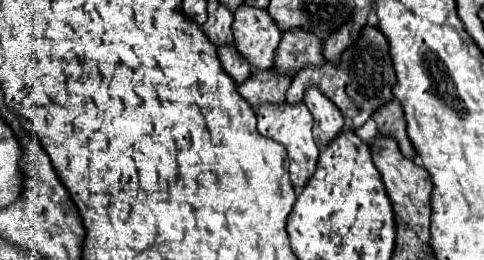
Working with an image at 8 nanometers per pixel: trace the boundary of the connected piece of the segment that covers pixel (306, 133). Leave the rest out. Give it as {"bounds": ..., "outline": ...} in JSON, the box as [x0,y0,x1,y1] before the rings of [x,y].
{"bounds":[256,102,318,188],"outline":[[[298,102],[298,104],[262,104],[258,110],[256,110],[256,116],[258,116],[258,130],[284,144],[286,150],[288,150],[288,158],[290,158],[290,180],[296,188],[304,186],[306,180],[314,174],[316,170],[316,162],[318,162],[318,146],[312,138],[312,114],[310,110],[304,106],[304,102]]]}

